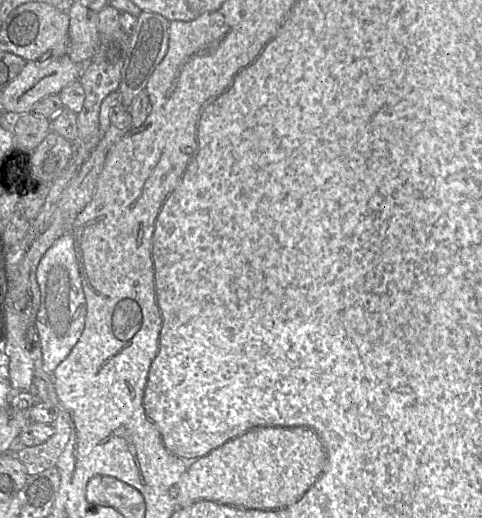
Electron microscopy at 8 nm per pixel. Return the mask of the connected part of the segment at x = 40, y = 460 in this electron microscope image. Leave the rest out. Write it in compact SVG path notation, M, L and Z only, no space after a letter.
M60 406L55 407L58 408L58 415L52 424L54 434L40 445L22 447L17 452L17 456L26 467L29 476L55 467L69 441L71 433L69 413L63 411Z

